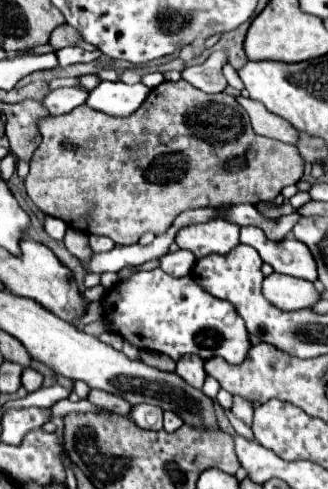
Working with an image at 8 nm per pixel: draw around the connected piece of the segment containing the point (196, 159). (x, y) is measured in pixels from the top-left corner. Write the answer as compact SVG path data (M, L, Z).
M164 81L162 85L152 89L152 93L144 101L144 105L136 113L132 113L130 117L112 117L112 115L106 115L106 113L98 113L96 109L92 109L88 105L80 105L68 115L46 115L46 117L42 117L38 121L38 131L42 135L42 143L30 159L30 173L24 179L28 197L34 201L34 205L42 213L46 213L50 217L58 217L64 223L68 223L72 229L84 231L88 235L106 235L116 245L134 245L134 243L138 243L138 239L146 231L152 231L156 235L164 233L172 225L172 221L186 209L220 207L220 205L236 205L236 203L258 205L262 201L274 201L274 197L284 187L298 183L302 179L302 171L304 171L304 161L302 161L298 149L294 145L256 135L252 125L250 125L248 113L244 111L244 107L234 97L230 97L226 93L208 95L208 93L192 87L188 81L176 81L176 83Z

